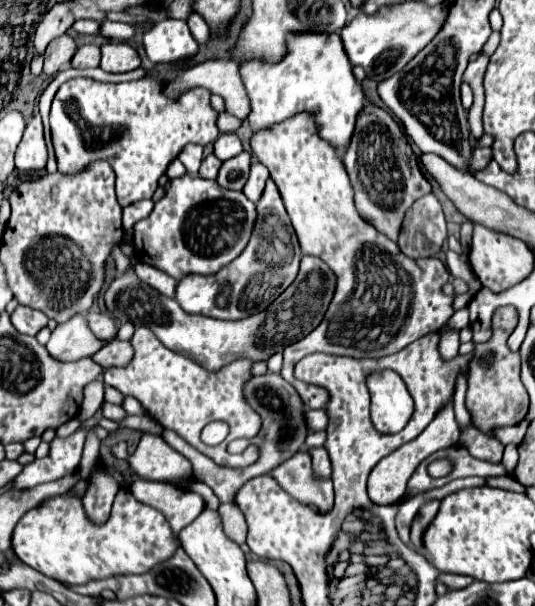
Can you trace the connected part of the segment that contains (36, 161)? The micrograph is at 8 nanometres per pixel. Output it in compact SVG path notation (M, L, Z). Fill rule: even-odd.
M34 115L24 131L24 137L16 149L16 169L20 171L44 171L46 169L46 143L42 133L40 115Z

